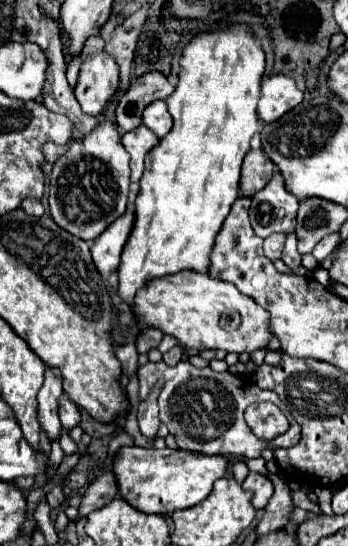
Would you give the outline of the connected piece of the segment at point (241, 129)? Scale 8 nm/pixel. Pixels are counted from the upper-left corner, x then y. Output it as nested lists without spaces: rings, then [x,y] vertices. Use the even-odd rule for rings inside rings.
[[[233,24],[223,30],[197,34],[183,48],[179,64],[179,82],[175,86],[175,92],[165,100],[167,110],[173,118],[173,128],[145,158],[145,172],[139,182],[141,188],[135,200],[135,214],[133,210],[127,210],[91,244],[93,262],[103,278],[109,278],[109,274],[119,268],[119,294],[129,306],[133,304],[137,290],[143,288],[147,280],[155,276],[175,274],[181,270],[199,272],[199,268],[209,266],[209,254],[215,242],[215,234],[219,234],[231,210],[231,204],[239,198],[241,162],[251,150],[251,138],[255,136],[259,124],[257,100],[261,96],[265,52],[261,48],[259,38],[247,24]]]

